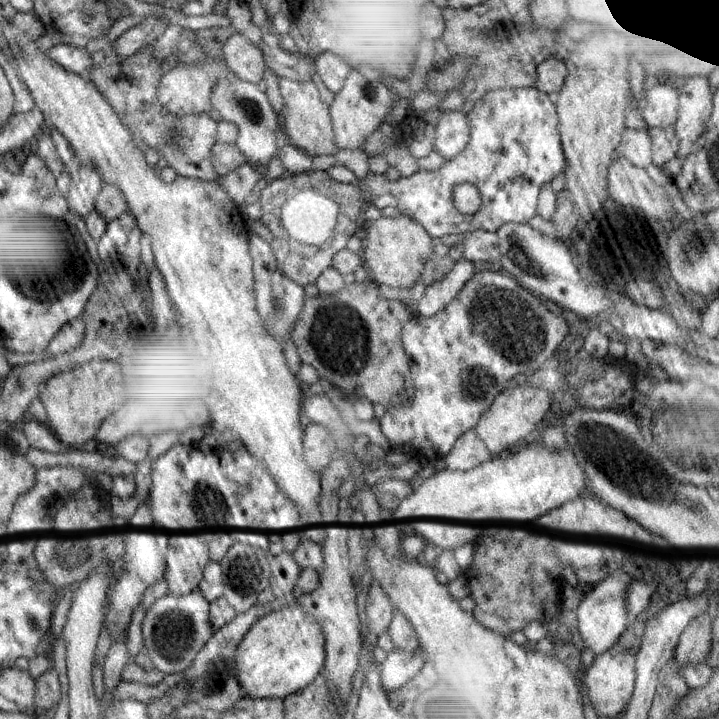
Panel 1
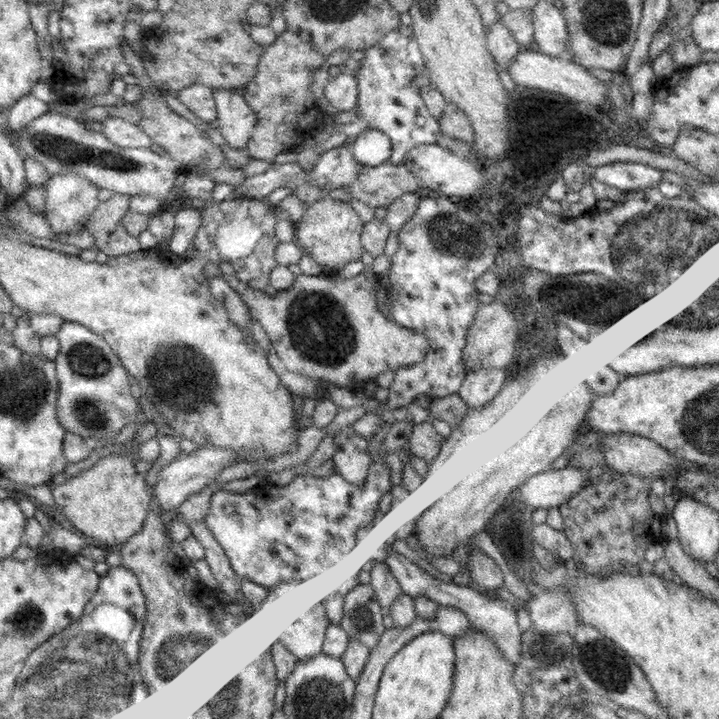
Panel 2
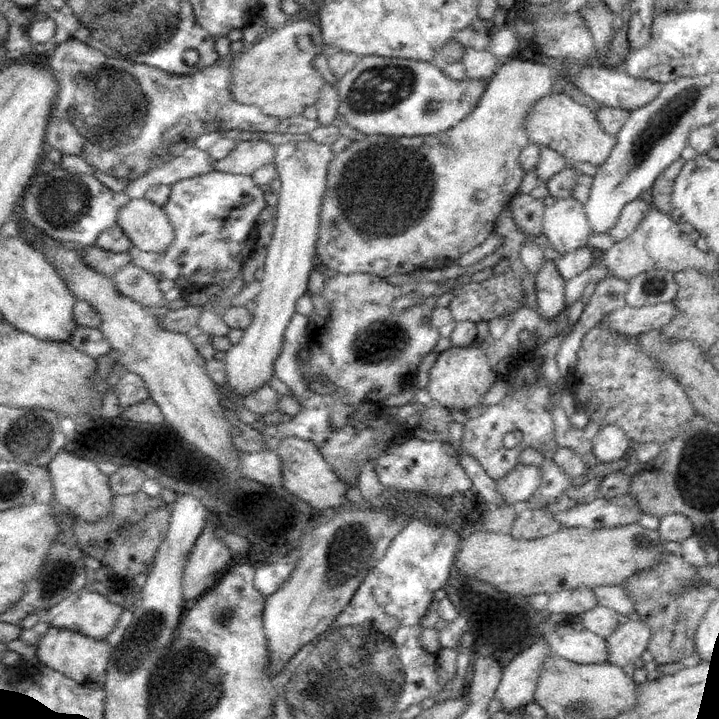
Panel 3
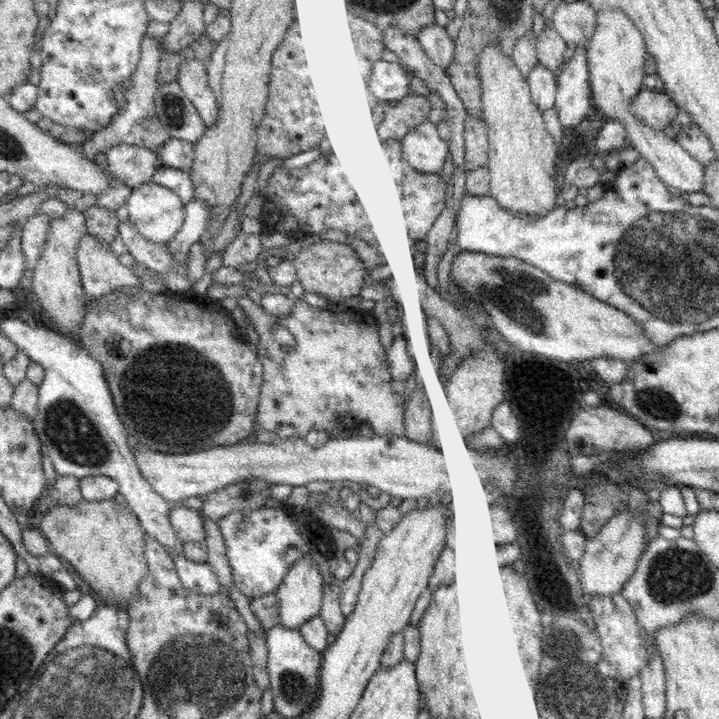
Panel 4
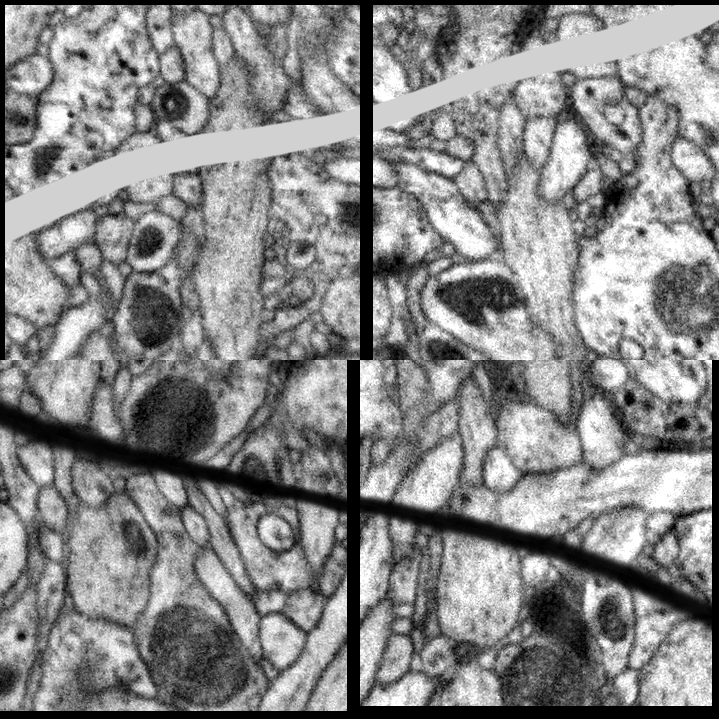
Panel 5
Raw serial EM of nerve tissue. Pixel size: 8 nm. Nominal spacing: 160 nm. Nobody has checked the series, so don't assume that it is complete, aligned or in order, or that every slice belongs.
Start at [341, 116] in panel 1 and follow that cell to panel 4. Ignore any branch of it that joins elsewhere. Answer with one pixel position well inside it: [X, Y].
[191, 75]

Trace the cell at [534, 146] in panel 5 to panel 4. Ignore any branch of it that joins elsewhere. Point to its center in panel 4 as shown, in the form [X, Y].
[542, 84]

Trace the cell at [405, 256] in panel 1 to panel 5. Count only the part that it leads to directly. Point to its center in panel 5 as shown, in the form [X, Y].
[352, 308]

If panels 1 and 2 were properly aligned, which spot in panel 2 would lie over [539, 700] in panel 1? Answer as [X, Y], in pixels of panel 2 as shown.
[683, 610]

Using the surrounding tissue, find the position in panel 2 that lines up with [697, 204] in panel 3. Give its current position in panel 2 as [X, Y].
[95, 81]

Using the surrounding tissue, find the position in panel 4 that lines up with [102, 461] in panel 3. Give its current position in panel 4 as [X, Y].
[563, 564]

